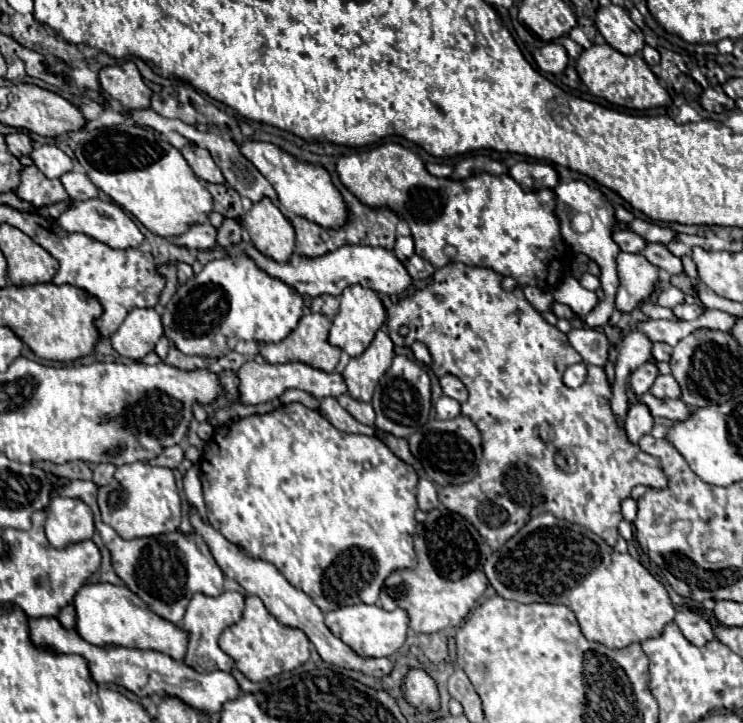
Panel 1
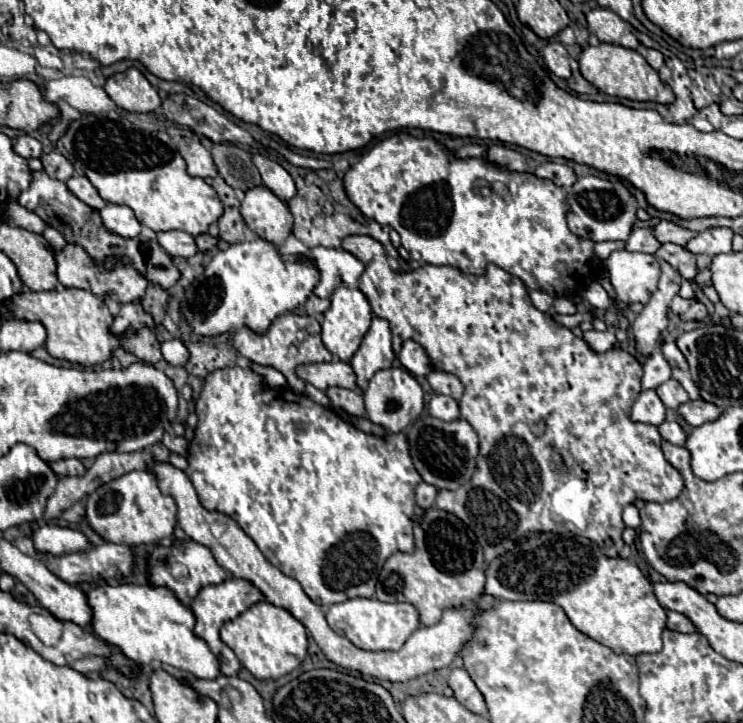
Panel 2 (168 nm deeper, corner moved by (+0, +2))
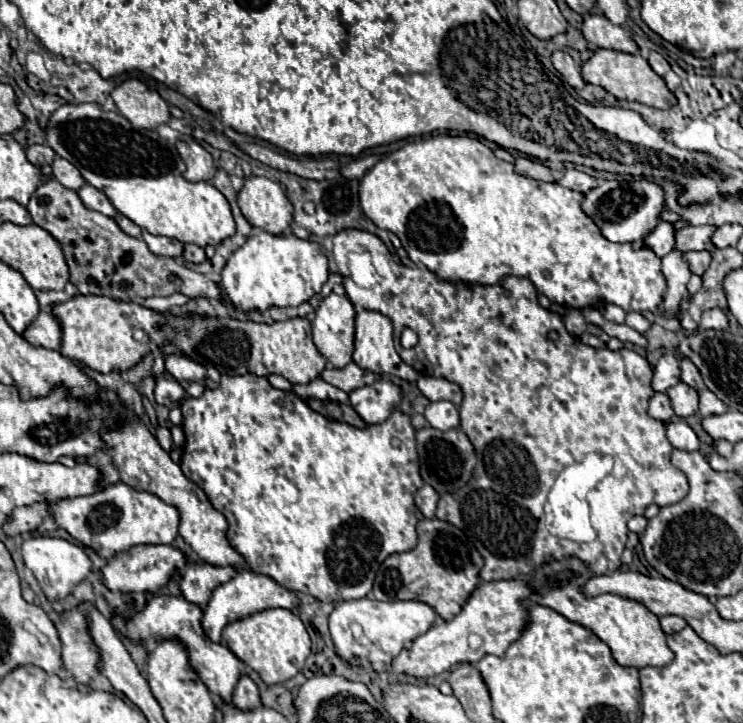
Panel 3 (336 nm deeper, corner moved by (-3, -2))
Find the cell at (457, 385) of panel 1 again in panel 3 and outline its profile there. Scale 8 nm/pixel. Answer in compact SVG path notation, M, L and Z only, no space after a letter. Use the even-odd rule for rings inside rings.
M420 376L418 388L428 400L448 400L456 406L462 402L462 390L458 384L446 380L446 378L434 378L434 376Z

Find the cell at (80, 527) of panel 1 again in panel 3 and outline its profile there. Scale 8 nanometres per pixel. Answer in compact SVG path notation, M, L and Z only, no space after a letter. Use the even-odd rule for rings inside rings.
M36 536L36 538L28 538L22 544L22 552L24 552L24 564L34 572L38 584L42 586L44 594L50 600L62 600L66 598L74 586L84 580L90 570L92 570L92 562L86 556L84 548L62 540L62 538L48 538L48 536Z

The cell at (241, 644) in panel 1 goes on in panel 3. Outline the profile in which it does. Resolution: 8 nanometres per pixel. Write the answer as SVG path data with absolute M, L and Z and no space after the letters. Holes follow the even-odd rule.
M270 608L236 620L222 630L222 642L230 652L248 664L266 684L282 684L294 678L310 656L310 636L302 620L286 608Z

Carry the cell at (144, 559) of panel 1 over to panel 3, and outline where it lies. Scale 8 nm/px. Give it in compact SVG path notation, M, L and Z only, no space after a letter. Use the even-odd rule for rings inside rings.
M186 562L180 580L180 592L188 602L206 606L212 590L234 576L234 570L214 568L206 562Z

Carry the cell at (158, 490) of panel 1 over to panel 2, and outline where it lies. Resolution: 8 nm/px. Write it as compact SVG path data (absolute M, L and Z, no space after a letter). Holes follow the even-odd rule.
M141 470L115 478L109 484L103 484L95 492L91 492L87 496L87 508L83 518L105 542L137 546L169 540L177 524L175 516L177 516L175 500L159 490L157 478L151 472Z

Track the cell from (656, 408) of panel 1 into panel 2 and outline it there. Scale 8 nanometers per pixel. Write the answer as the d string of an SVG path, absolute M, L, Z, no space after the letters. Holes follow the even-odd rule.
M689 400L685 404L681 404L677 408L677 412L691 424L691 426L701 426L705 422L713 422L717 420L725 410L715 406L715 404L709 404L705 400Z

